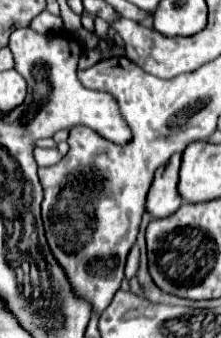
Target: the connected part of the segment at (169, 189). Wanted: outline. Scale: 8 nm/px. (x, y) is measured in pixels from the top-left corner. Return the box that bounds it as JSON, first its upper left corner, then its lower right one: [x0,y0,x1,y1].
[145,153,181,219]

